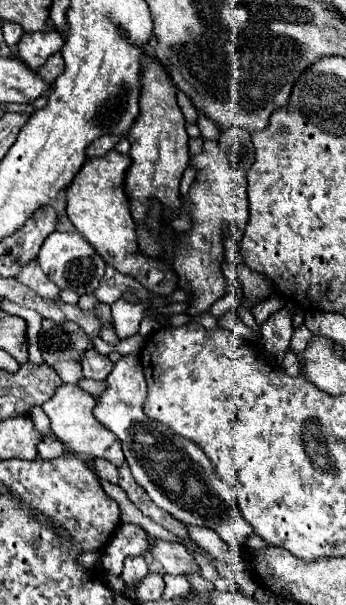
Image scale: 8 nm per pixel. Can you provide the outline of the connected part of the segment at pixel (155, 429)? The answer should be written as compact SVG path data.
M126 354L106 378L108 388L98 396L94 416L100 424L108 426L122 442L122 450L136 482L148 492L148 496L176 520L186 526L212 528L232 552L246 548L246 540L254 534L250 524L240 516L236 508L236 492L220 480L212 468L212 462L200 446L180 434L174 434L166 424L150 420L142 406L146 400L146 380L138 356Z

